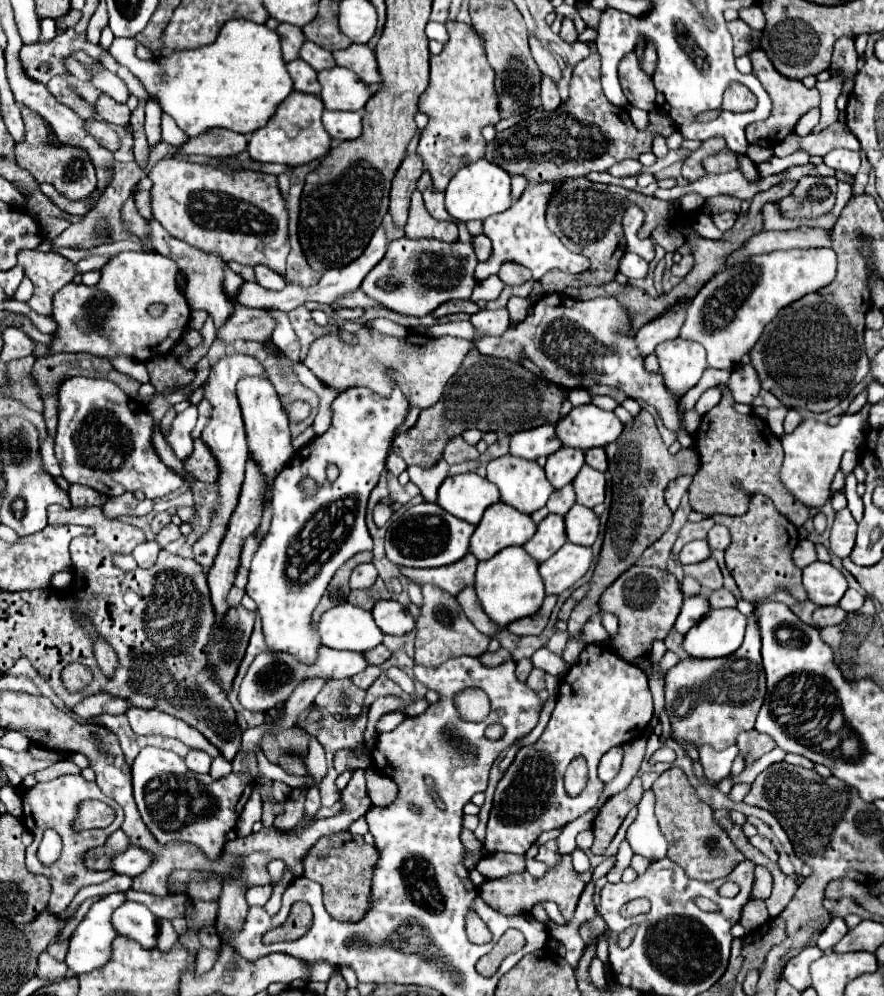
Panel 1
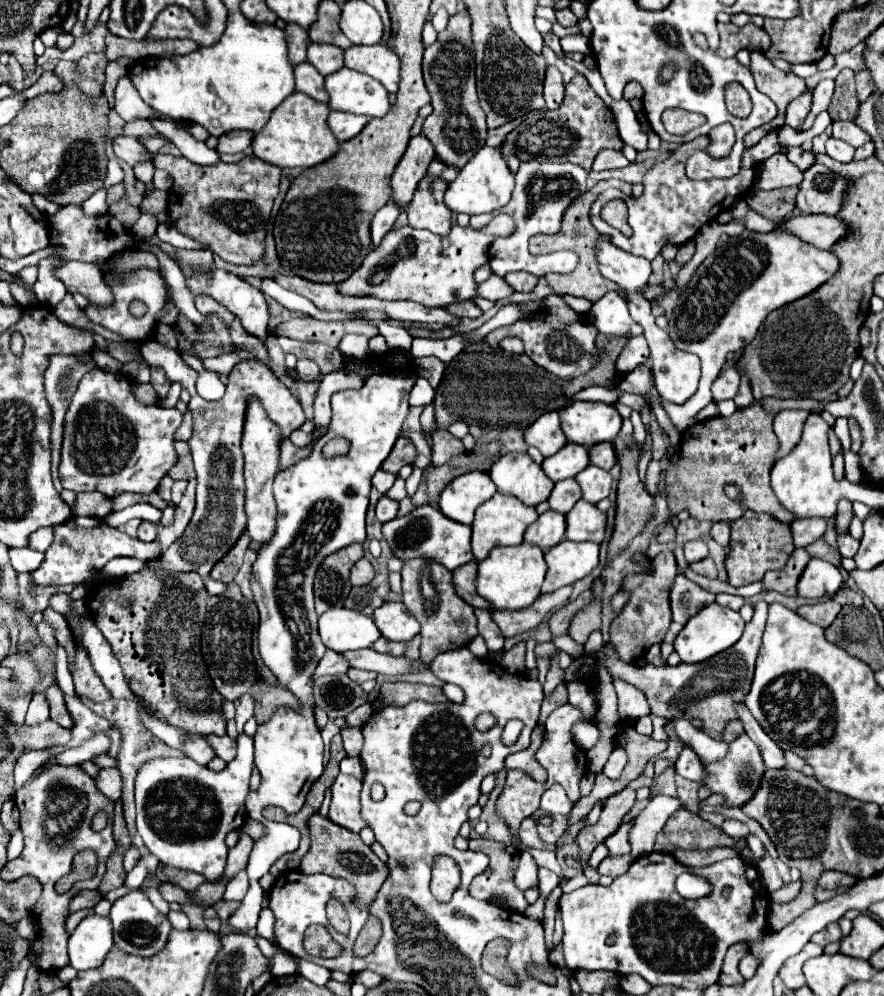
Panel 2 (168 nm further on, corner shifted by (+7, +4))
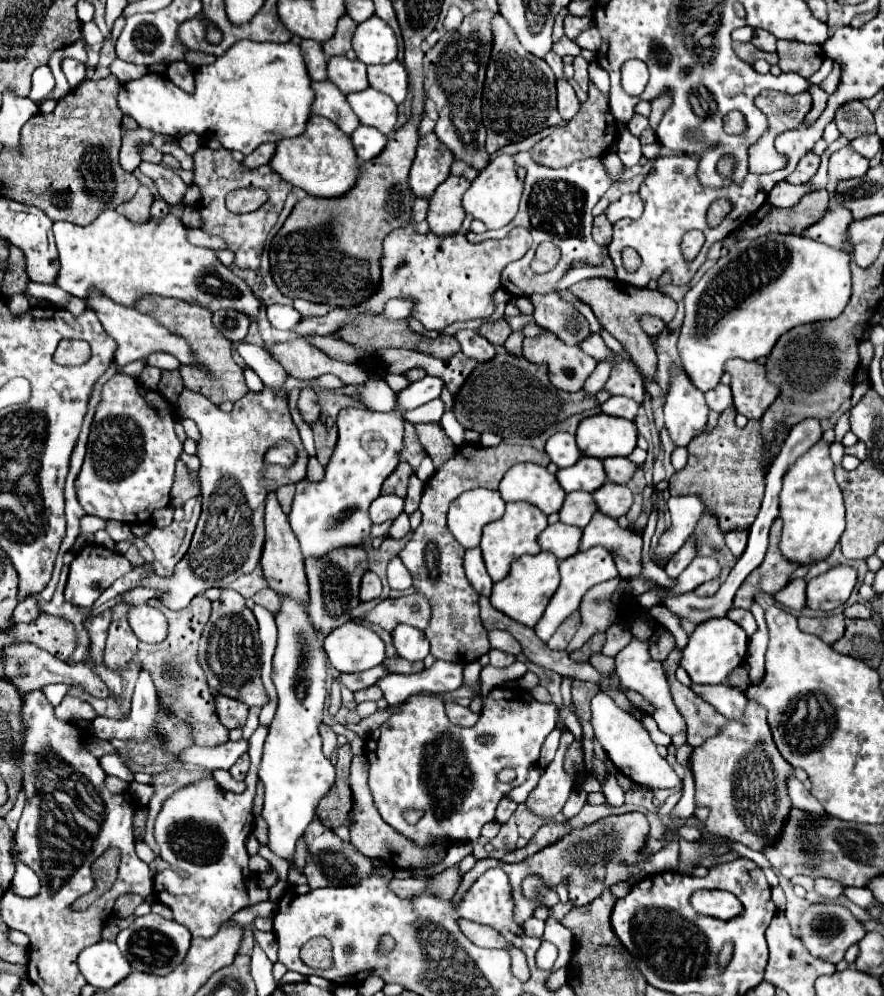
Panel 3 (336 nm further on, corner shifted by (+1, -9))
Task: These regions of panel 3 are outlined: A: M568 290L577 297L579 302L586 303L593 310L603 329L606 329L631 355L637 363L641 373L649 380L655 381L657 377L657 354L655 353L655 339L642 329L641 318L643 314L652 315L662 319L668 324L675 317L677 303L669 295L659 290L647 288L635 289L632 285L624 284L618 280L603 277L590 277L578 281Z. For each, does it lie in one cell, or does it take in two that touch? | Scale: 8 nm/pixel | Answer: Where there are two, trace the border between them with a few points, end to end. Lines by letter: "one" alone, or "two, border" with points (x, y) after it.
A: one

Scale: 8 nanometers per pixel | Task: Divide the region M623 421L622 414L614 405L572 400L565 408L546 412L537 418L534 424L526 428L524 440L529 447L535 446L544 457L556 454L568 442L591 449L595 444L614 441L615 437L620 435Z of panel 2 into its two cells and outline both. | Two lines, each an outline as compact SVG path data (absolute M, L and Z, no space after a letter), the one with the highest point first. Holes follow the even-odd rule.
M570 401L568 405L559 409L558 414L561 419L561 427L568 442L580 444L587 449L591 449L595 444L601 442L612 442L620 435L624 419L614 405L604 404L604 402L590 401Z
M558 411L546 412L537 418L524 432L524 440L530 447L535 446L544 457L556 454L568 443L561 427Z

